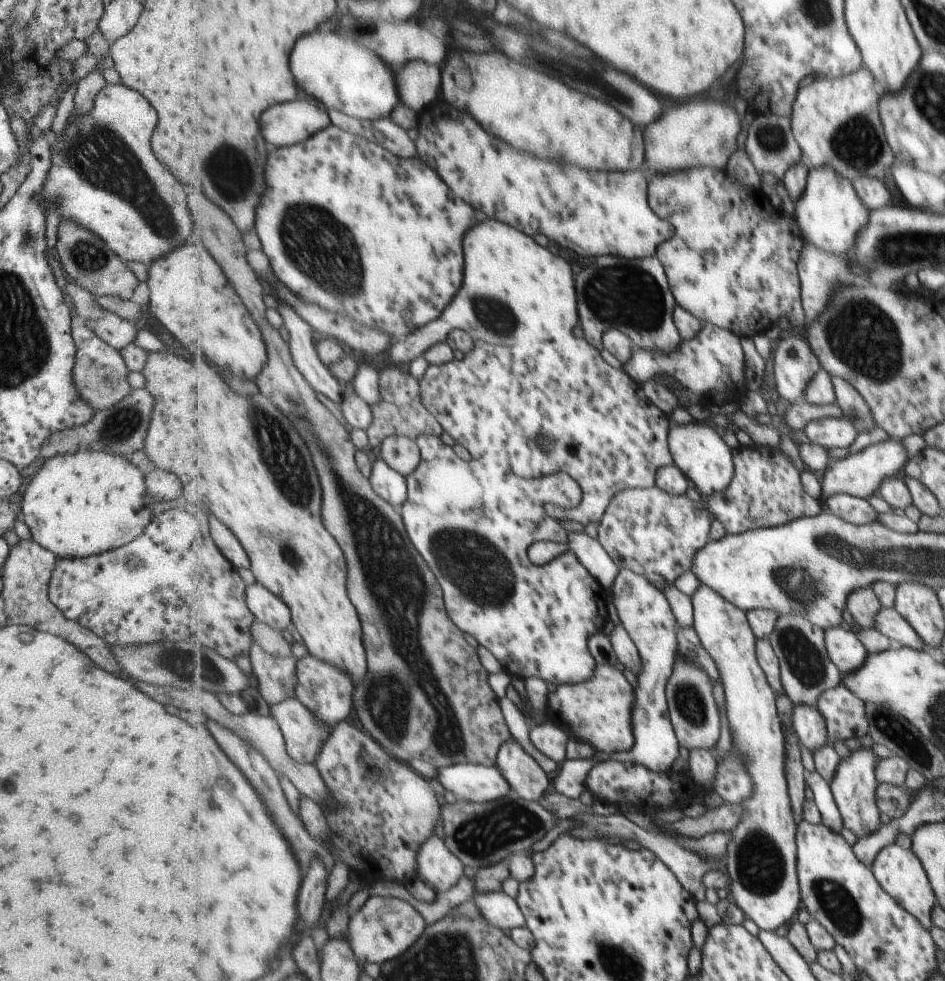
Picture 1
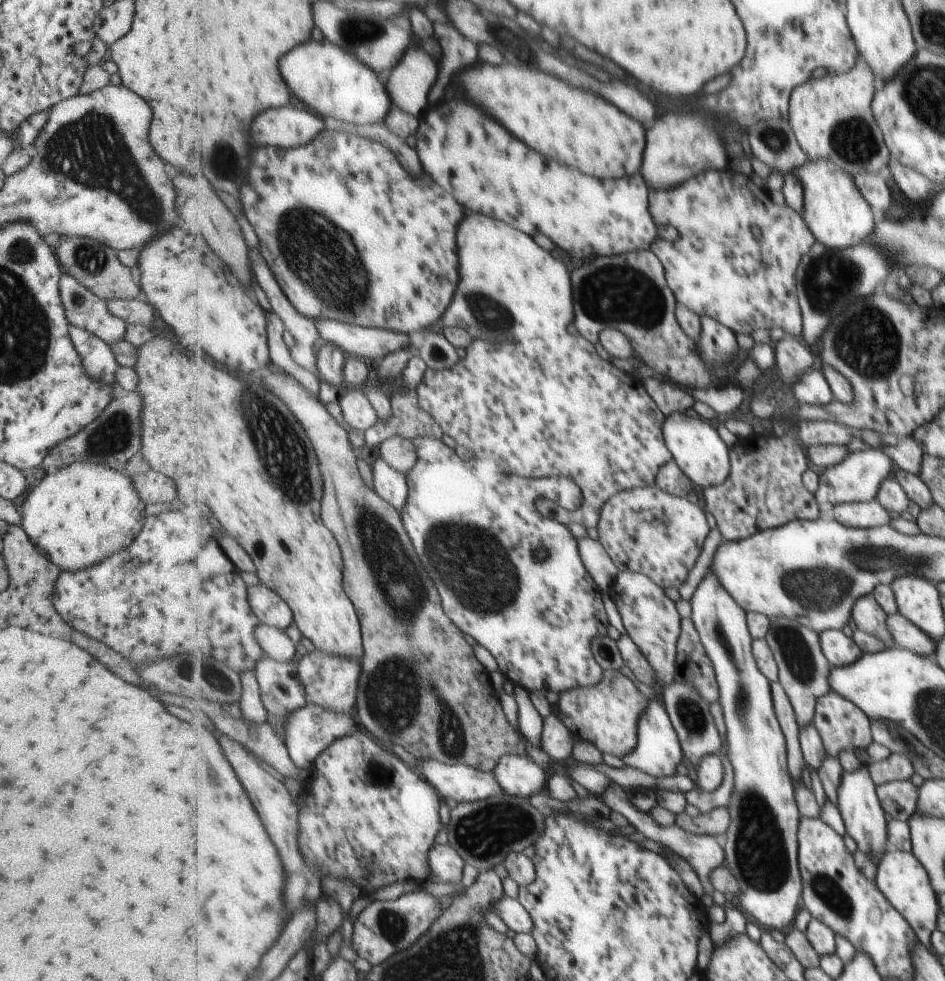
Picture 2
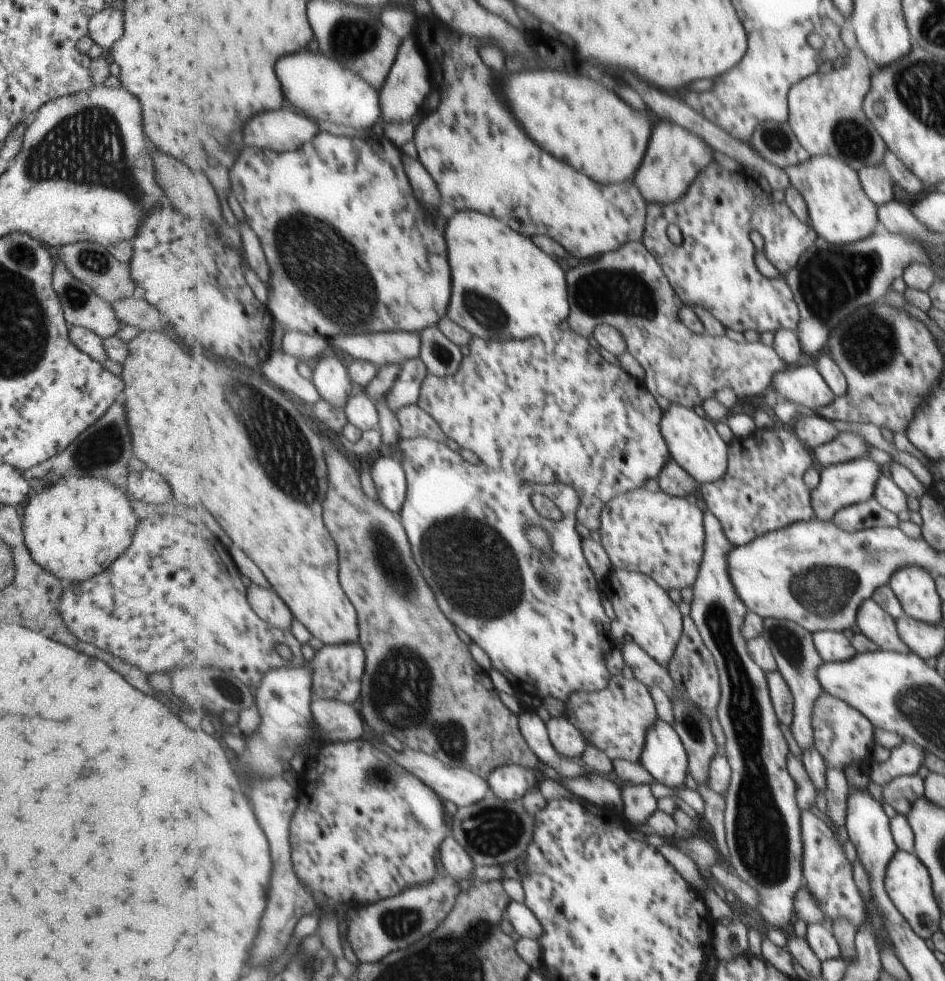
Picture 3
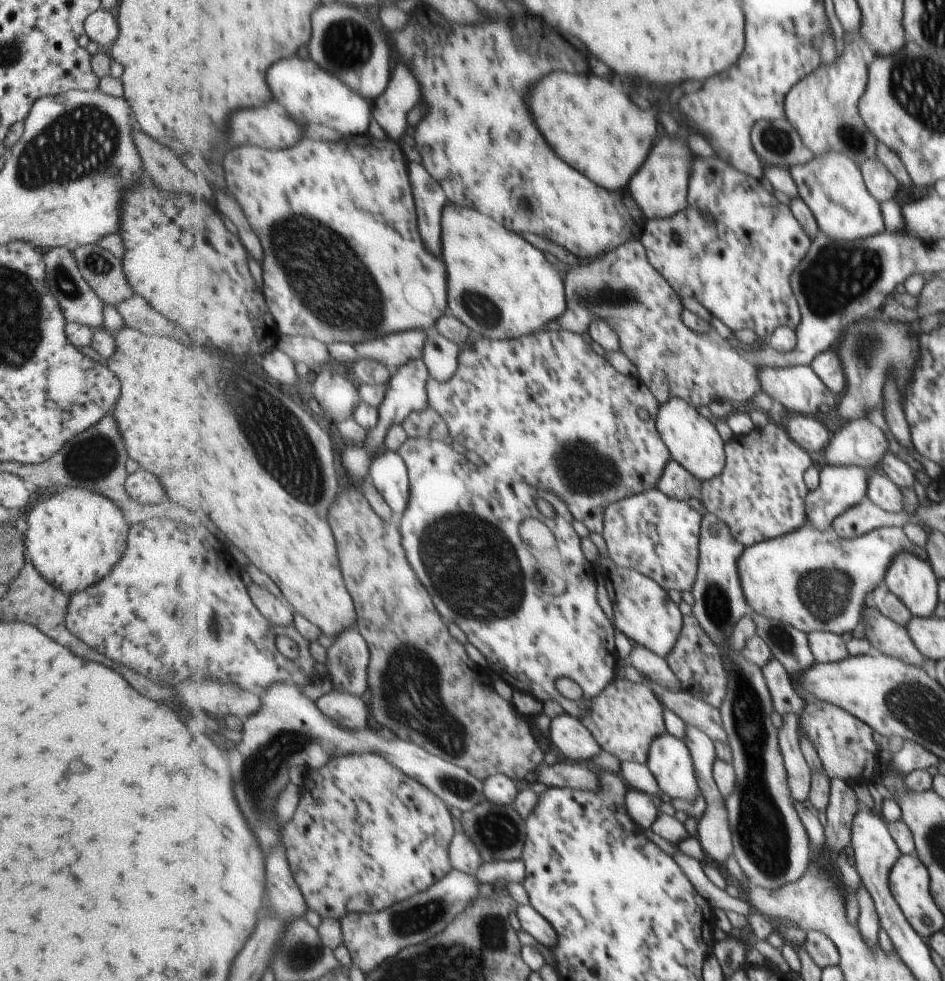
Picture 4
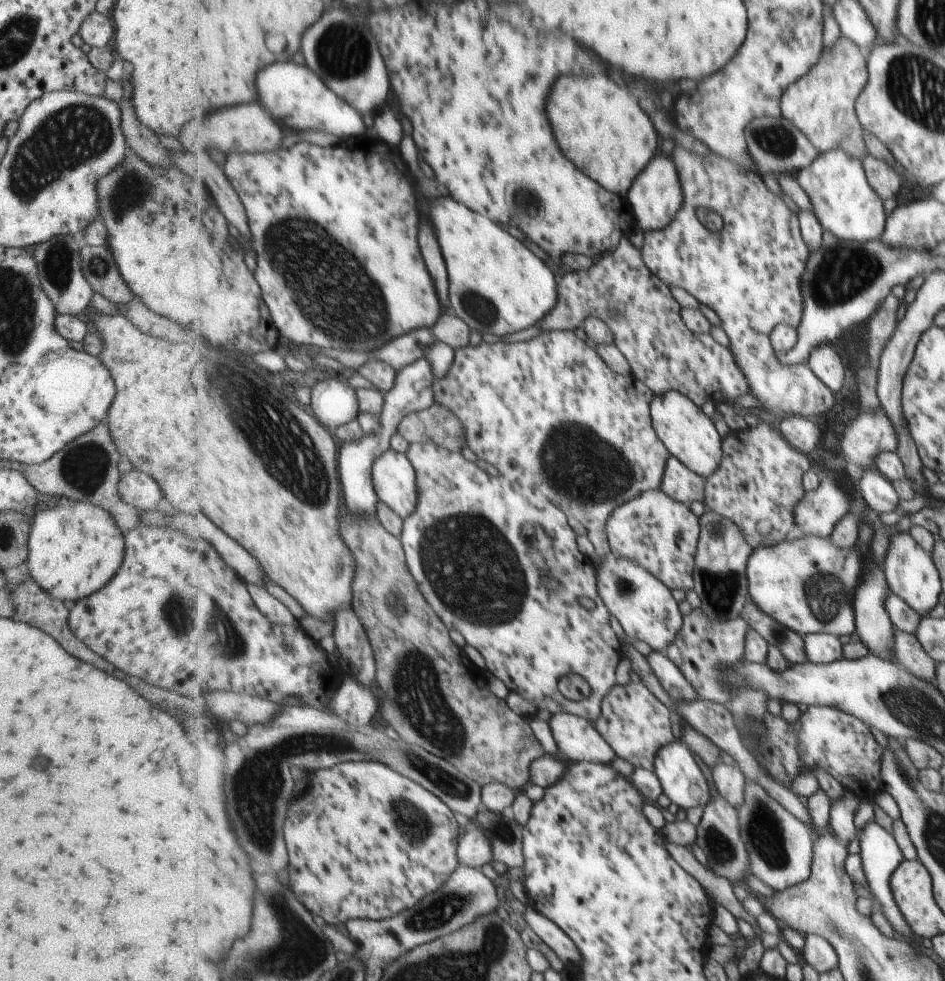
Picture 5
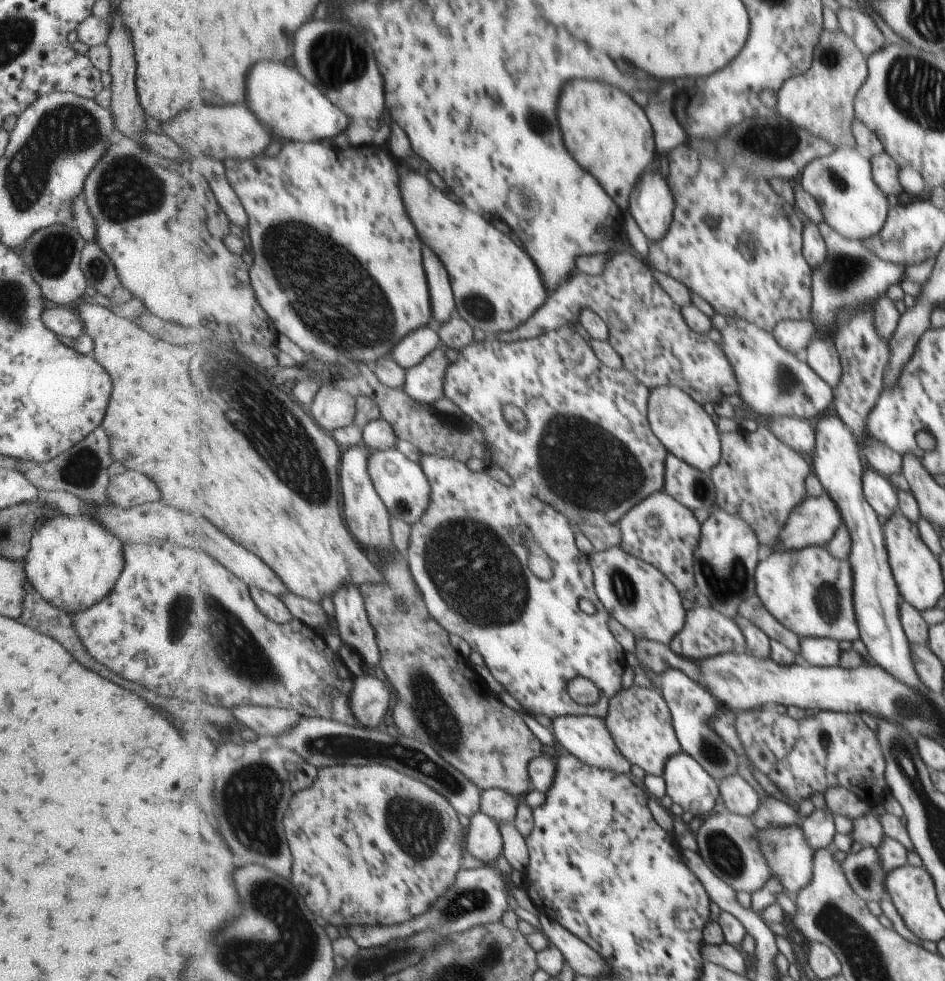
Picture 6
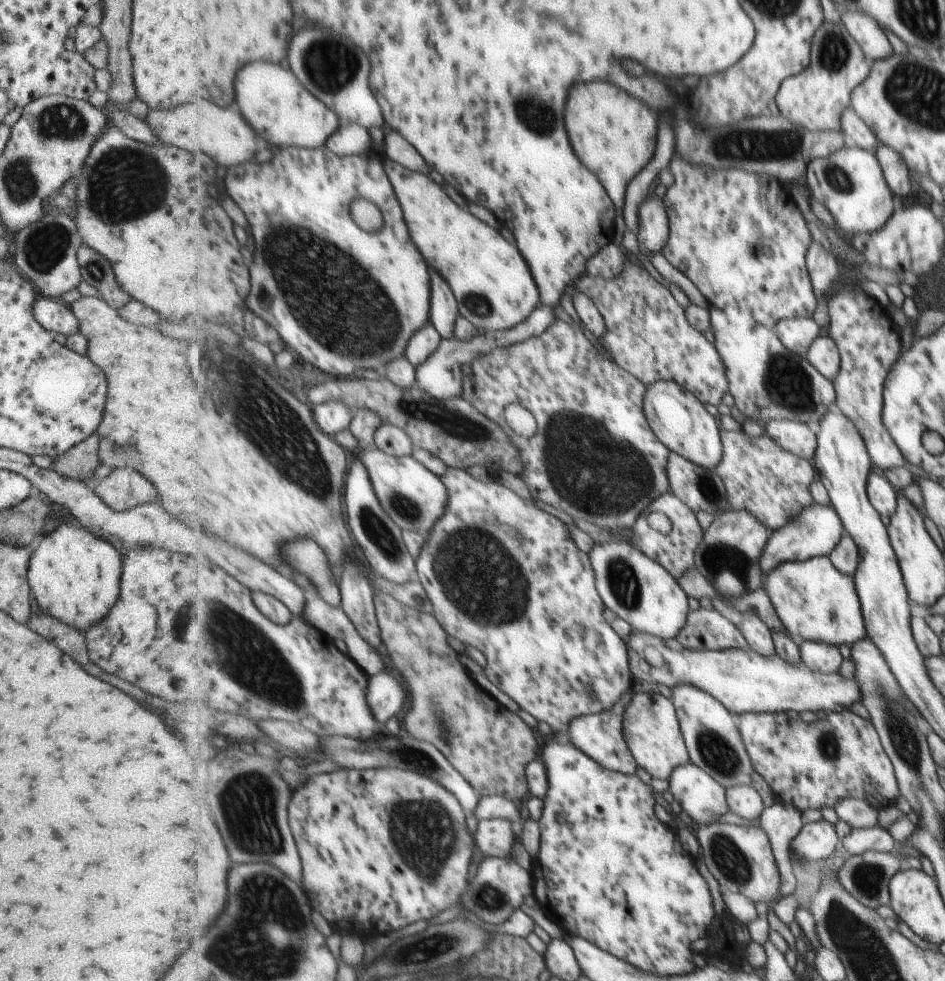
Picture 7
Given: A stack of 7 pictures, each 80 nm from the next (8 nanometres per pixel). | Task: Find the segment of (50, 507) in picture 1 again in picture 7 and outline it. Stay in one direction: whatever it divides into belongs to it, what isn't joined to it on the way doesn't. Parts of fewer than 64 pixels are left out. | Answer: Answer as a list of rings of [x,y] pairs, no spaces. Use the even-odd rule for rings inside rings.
[[[69,523],[59,525],[48,535],[42,534],[28,560],[28,591],[38,608],[51,618],[85,631],[111,610],[119,590],[119,554],[100,536]]]

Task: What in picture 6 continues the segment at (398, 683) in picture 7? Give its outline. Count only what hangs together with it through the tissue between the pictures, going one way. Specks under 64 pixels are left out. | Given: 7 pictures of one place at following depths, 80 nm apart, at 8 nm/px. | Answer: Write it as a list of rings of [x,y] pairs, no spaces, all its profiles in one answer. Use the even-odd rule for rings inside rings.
[[[369,674],[355,678],[352,709],[359,724],[370,729],[384,728],[383,720],[391,709],[391,684]]]

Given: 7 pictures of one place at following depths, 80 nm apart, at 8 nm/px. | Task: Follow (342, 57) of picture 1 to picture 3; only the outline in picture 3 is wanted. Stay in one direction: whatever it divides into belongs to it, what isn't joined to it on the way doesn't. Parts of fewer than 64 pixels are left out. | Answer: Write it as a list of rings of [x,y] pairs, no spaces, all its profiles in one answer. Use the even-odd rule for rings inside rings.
[[[299,52],[287,58],[281,58],[277,64],[277,76],[281,78],[286,99],[295,110],[317,118],[317,122],[337,122],[341,126],[351,126],[355,130],[374,130],[373,124],[379,120],[383,103],[380,92],[365,79],[348,67],[339,64],[323,53]]]

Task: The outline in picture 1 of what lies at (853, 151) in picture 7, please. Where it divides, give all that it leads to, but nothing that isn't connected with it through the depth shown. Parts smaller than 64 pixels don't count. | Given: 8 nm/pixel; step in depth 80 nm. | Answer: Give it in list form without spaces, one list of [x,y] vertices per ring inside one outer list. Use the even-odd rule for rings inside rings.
[[[833,167],[810,169],[805,192],[800,198],[800,201],[795,204],[796,217],[808,242],[836,255],[847,255],[855,248],[857,244],[857,233],[860,233],[861,229],[864,230],[864,226],[868,221],[868,214],[870,213],[868,207],[861,202],[853,182],[841,176]]]

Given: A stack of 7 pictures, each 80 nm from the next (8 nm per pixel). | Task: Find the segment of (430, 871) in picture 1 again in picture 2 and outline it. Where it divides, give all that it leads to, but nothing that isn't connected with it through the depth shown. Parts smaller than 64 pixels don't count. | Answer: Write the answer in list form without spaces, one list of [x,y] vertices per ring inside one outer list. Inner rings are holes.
[[[449,842],[435,845],[430,853],[432,872],[445,882],[460,883],[463,880],[465,864],[459,851]]]

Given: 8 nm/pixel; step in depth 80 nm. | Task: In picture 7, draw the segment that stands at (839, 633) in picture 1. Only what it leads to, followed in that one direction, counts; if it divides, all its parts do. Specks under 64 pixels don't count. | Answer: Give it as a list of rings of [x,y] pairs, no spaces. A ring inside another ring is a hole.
[[[805,640],[799,645],[801,647],[802,662],[811,670],[820,671],[823,674],[840,672],[846,654],[844,648],[840,648],[835,644],[825,644],[811,640]]]

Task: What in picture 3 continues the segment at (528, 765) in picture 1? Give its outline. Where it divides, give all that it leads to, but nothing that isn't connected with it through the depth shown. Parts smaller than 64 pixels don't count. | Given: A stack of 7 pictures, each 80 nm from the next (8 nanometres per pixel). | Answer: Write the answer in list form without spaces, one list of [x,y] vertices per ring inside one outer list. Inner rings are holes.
[[[503,764],[495,768],[486,780],[488,789],[504,801],[519,800],[529,789],[537,786],[533,785],[537,776],[532,769],[519,764]]]

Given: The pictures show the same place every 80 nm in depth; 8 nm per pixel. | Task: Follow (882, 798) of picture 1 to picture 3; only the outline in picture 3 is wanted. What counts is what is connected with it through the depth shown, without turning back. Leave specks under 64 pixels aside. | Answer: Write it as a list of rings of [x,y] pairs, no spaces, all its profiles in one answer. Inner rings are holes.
[[[913,773],[899,775],[882,785],[883,802],[888,802],[897,815],[903,815],[909,810],[910,804],[923,795],[922,779]]]

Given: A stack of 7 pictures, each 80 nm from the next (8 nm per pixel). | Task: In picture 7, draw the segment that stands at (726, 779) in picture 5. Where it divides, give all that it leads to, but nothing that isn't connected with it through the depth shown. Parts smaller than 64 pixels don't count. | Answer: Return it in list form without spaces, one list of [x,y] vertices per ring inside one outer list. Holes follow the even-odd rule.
[[[751,785],[731,786],[725,790],[729,810],[743,819],[755,820],[761,818],[765,804],[761,794]]]

